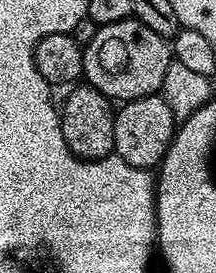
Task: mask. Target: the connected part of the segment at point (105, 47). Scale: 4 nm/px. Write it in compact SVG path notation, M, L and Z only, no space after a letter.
M135 17L99 26L83 49L84 81L121 104L158 93L171 61L171 46L167 39L159 36L159 32L151 32L147 24Z

